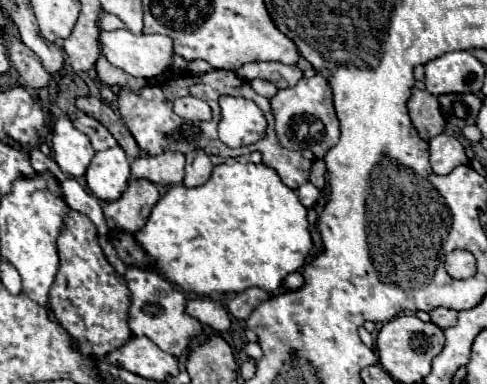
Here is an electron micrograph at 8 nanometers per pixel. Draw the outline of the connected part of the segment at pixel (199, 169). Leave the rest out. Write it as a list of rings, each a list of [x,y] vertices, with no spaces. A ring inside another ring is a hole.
[[[196,149],[196,151],[190,151],[186,153],[186,177],[184,177],[184,185],[186,187],[200,187],[204,185],[210,175],[212,175],[212,163],[210,163],[210,157]]]

